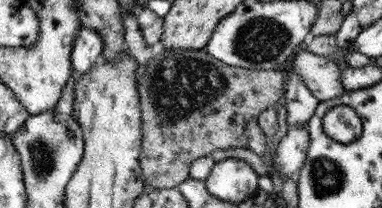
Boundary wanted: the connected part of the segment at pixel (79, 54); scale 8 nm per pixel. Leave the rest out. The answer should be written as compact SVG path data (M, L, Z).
M80 27L71 53L71 64L76 69L76 80L100 62L104 46L102 35L96 29Z

